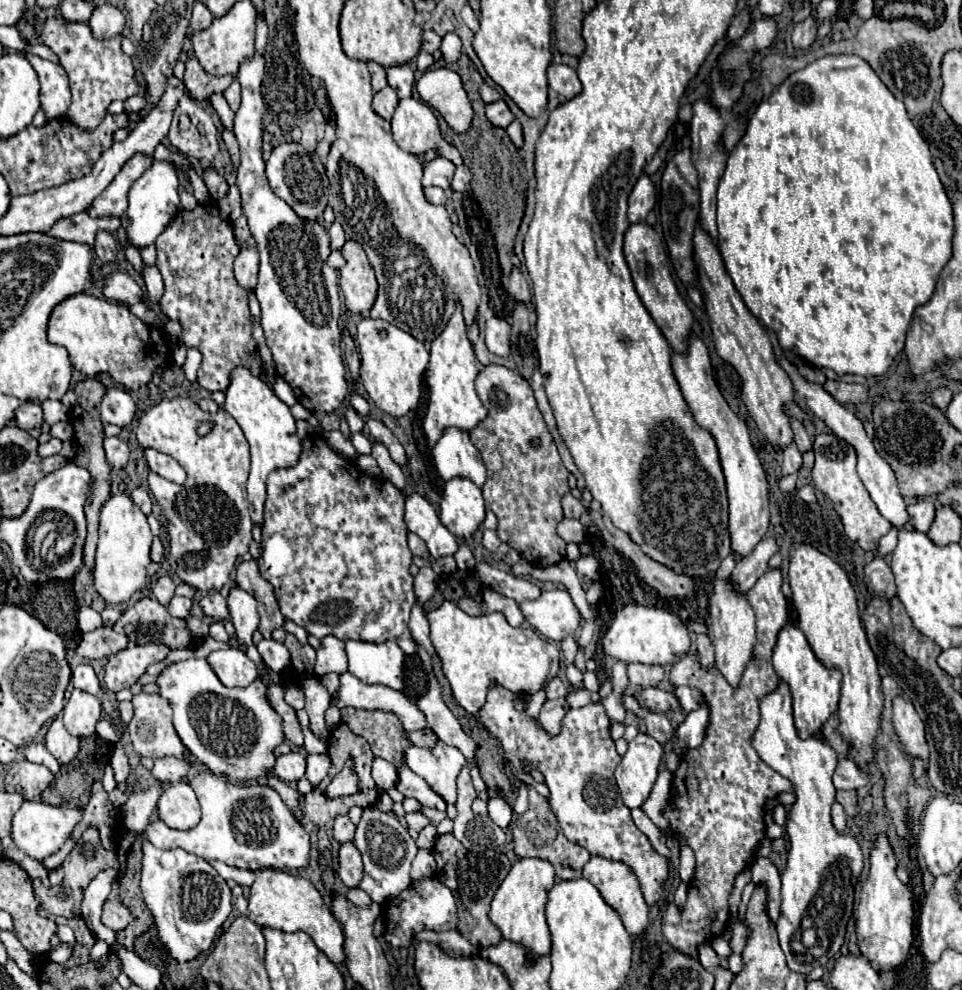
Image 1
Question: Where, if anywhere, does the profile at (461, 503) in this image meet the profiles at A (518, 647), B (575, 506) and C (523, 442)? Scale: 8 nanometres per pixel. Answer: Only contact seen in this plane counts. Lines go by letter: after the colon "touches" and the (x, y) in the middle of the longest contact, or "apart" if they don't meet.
A: apart
B: apart
C: touches (483, 498)

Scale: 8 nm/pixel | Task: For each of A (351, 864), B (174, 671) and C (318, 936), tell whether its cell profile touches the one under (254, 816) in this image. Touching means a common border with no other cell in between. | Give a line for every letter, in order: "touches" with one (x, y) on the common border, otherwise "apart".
A: apart
B: touches (227, 779)
C: touches (272, 867)

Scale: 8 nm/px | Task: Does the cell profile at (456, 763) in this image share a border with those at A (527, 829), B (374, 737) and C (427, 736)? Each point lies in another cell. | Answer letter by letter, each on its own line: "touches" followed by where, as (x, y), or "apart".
A: apart
B: touches (404, 752)
C: touches (425, 747)

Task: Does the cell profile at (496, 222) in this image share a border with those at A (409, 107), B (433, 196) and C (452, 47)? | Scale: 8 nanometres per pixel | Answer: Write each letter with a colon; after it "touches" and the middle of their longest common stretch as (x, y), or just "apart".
A: touches (444, 138)
B: apart
C: touches (456, 60)

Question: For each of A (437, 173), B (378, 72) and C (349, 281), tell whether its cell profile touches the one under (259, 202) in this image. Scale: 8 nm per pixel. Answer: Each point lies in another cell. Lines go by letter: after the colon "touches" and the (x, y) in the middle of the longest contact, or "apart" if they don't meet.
A: apart
B: apart
C: touches (337, 281)

